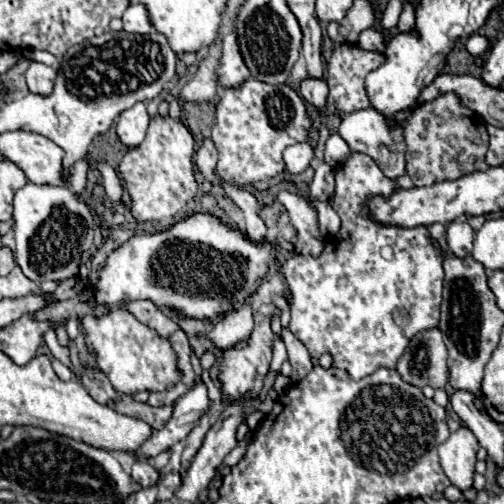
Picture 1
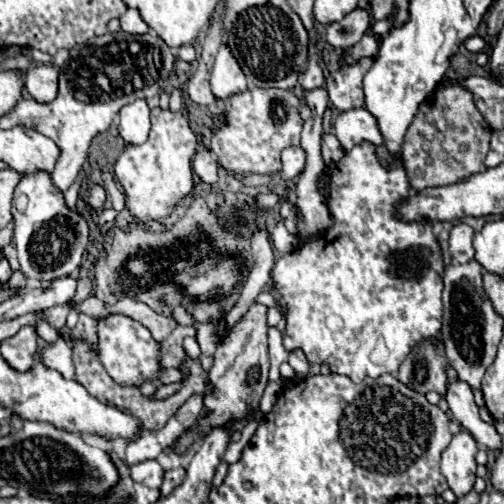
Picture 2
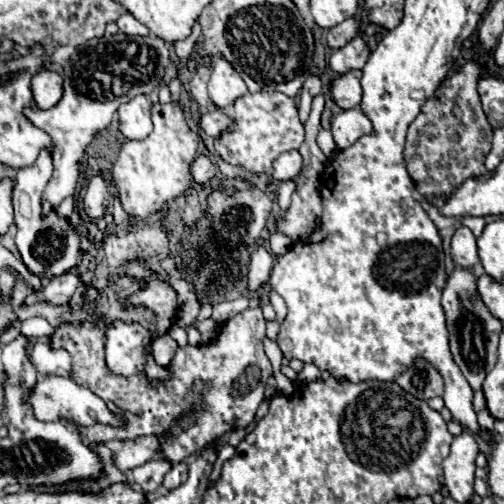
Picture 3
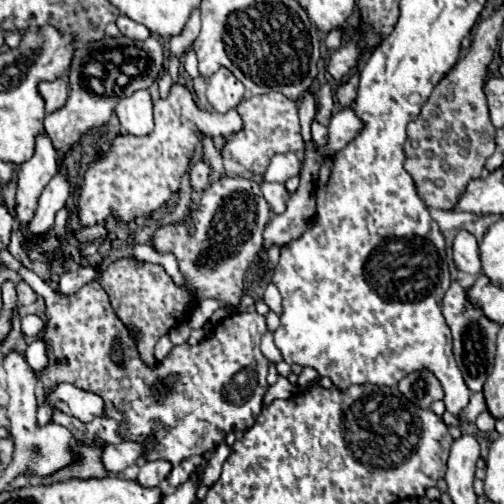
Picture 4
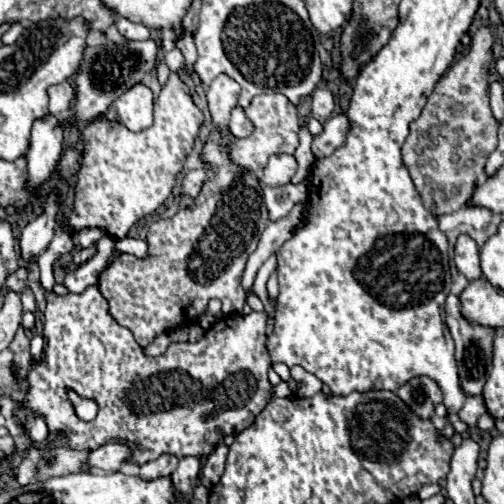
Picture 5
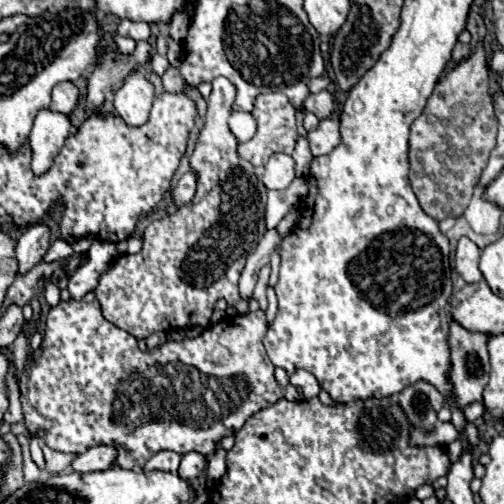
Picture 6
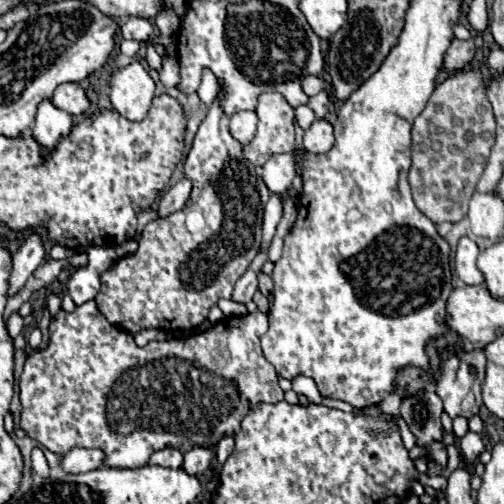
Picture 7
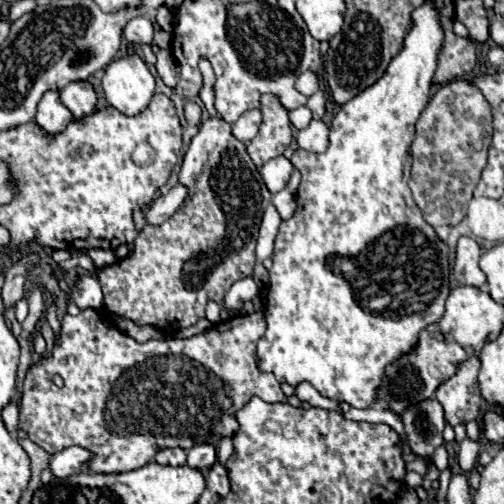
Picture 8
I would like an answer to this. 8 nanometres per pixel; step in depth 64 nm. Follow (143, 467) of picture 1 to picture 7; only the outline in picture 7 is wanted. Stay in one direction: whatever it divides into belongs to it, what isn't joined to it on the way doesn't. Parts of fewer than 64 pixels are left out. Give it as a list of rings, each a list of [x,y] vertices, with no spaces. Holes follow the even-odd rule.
[[[164,448],[164,450],[158,450],[158,452],[154,452],[154,454],[150,456],[148,464],[178,470],[178,468],[182,466],[182,452],[180,452],[180,450],[174,450],[174,448]]]

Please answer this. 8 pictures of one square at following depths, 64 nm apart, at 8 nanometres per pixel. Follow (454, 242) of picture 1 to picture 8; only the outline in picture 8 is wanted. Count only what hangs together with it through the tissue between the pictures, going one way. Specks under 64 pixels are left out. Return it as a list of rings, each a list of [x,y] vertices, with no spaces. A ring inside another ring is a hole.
[[[460,238],[456,248],[456,264],[454,264],[454,276],[460,284],[482,288],[486,284],[486,276],[478,266],[482,250],[474,238]]]

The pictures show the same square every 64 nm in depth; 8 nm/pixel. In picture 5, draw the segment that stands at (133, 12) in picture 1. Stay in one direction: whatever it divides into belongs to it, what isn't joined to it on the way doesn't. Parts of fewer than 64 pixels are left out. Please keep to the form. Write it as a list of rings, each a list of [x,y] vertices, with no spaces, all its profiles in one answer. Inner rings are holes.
[[[118,18],[116,28],[128,40],[148,40],[150,38],[150,30],[144,24],[136,24],[136,22],[130,22],[126,18]]]

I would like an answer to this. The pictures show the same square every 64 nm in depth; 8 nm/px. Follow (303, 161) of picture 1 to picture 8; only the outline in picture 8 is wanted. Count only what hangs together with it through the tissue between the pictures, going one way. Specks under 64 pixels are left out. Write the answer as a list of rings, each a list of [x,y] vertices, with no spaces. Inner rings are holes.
[[[276,156],[276,158],[268,160],[268,162],[262,166],[260,174],[262,174],[264,184],[268,186],[268,190],[270,190],[272,194],[276,194],[276,192],[280,192],[280,190],[286,188],[288,180],[290,180],[290,176],[292,176],[292,168],[294,168],[294,166],[292,166],[292,162],[290,162],[286,156]]]

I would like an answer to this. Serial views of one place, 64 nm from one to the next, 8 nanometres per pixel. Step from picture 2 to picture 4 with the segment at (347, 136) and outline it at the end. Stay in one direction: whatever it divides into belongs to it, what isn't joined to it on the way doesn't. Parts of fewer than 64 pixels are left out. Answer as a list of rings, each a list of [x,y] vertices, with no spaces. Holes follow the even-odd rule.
[[[344,108],[342,112],[334,114],[328,124],[328,144],[318,148],[322,154],[334,154],[342,150],[348,142],[352,142],[360,130],[364,128],[364,122],[356,116],[352,108]]]

